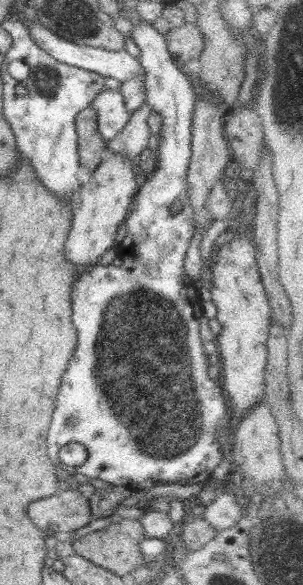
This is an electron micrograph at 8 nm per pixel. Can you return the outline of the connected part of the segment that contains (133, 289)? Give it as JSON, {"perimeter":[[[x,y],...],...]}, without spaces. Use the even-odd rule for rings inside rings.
{"perimeter":[[[140,19],[138,25],[133,25],[131,37],[134,43],[140,49],[140,54],[137,60],[141,63],[142,69],[145,71],[145,90],[147,95],[147,104],[152,110],[157,111],[163,119],[163,126],[160,130],[160,145],[156,149],[156,153],[159,154],[159,162],[157,168],[152,173],[146,175],[146,179],[143,185],[136,192],[135,198],[132,200],[132,205],[127,215],[127,218],[123,221],[126,225],[126,236],[124,237],[124,245],[121,247],[118,257],[120,263],[116,263],[116,266],[108,265],[102,266],[96,264],[94,266],[88,266],[84,269],[79,269],[78,277],[72,284],[71,289],[71,305],[72,305],[72,321],[76,325],[76,331],[78,331],[78,345],[76,345],[76,351],[68,363],[68,369],[66,373],[62,375],[62,385],[60,385],[60,393],[56,397],[56,409],[54,409],[54,415],[52,415],[52,425],[50,425],[50,431],[48,431],[48,455],[52,459],[54,465],[60,465],[62,469],[66,469],[68,474],[82,474],[92,479],[100,479],[108,482],[109,484],[117,487],[123,487],[128,491],[133,490],[148,490],[153,486],[162,484],[181,484],[181,485],[194,485],[198,483],[208,483],[211,479],[211,474],[215,467],[222,462],[223,453],[220,449],[220,441],[216,432],[219,427],[233,430],[232,417],[228,415],[228,407],[226,407],[225,401],[226,393],[222,388],[220,382],[213,381],[208,375],[209,368],[209,356],[206,355],[204,349],[204,343],[201,339],[199,332],[200,324],[198,319],[203,316],[203,306],[201,305],[201,298],[198,292],[198,286],[195,285],[190,276],[186,275],[184,269],[185,255],[187,254],[191,239],[193,238],[193,227],[195,224],[195,213],[191,206],[189,198],[189,185],[187,184],[187,171],[191,160],[191,127],[194,117],[194,108],[196,105],[196,94],[193,90],[193,84],[195,81],[191,78],[188,72],[185,72],[178,63],[173,59],[171,53],[167,48],[167,41],[165,36],[160,34],[156,28],[154,28],[151,22]],[[177,203],[180,205],[179,211],[176,214],[170,212],[170,205]],[[68,443],[81,443],[88,452],[86,461],[80,466],[68,466],[62,465],[58,461],[58,449],[62,445],[68,445]]]}

